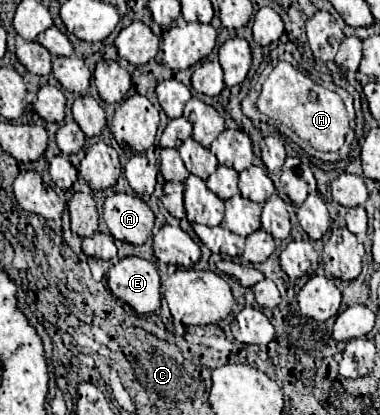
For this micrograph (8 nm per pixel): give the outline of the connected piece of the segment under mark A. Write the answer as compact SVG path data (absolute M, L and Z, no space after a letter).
M114 194L104 202L104 222L116 240L140 246L152 234L154 212L138 196Z

